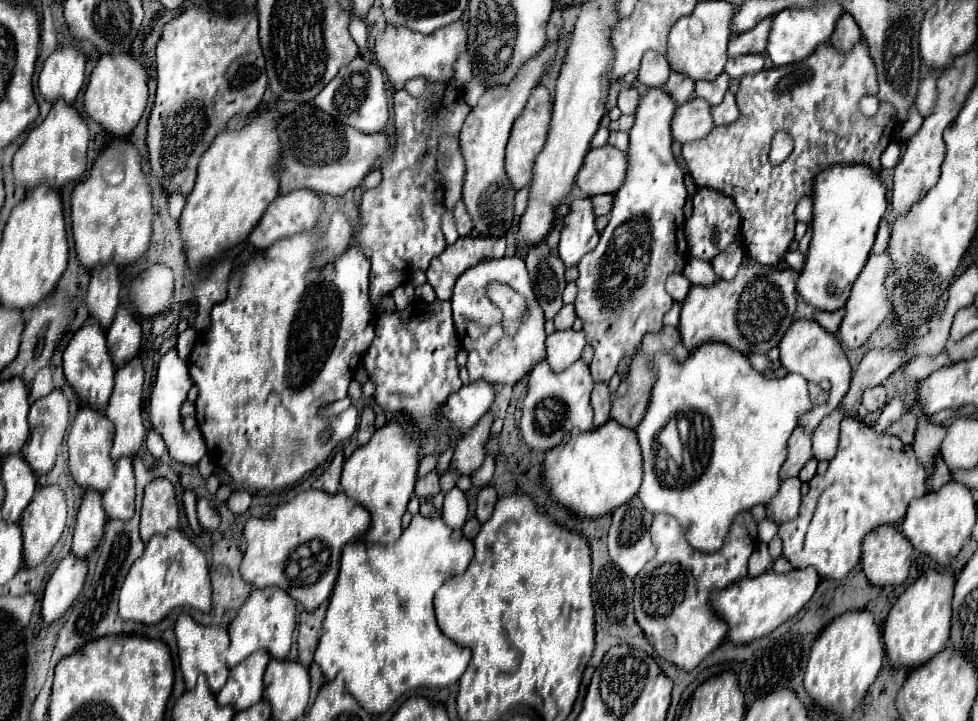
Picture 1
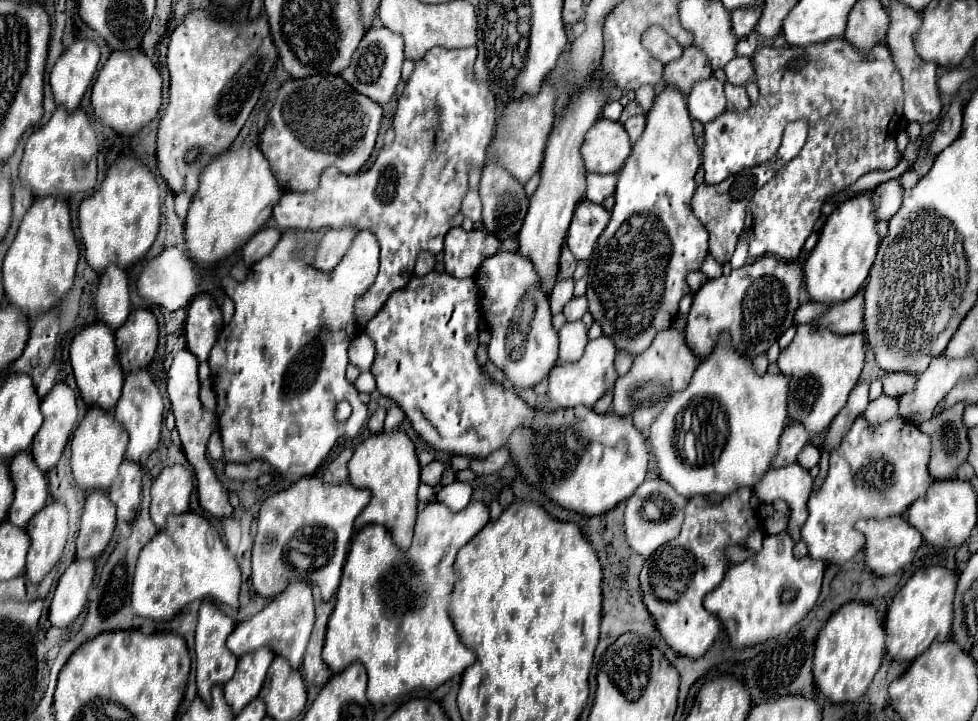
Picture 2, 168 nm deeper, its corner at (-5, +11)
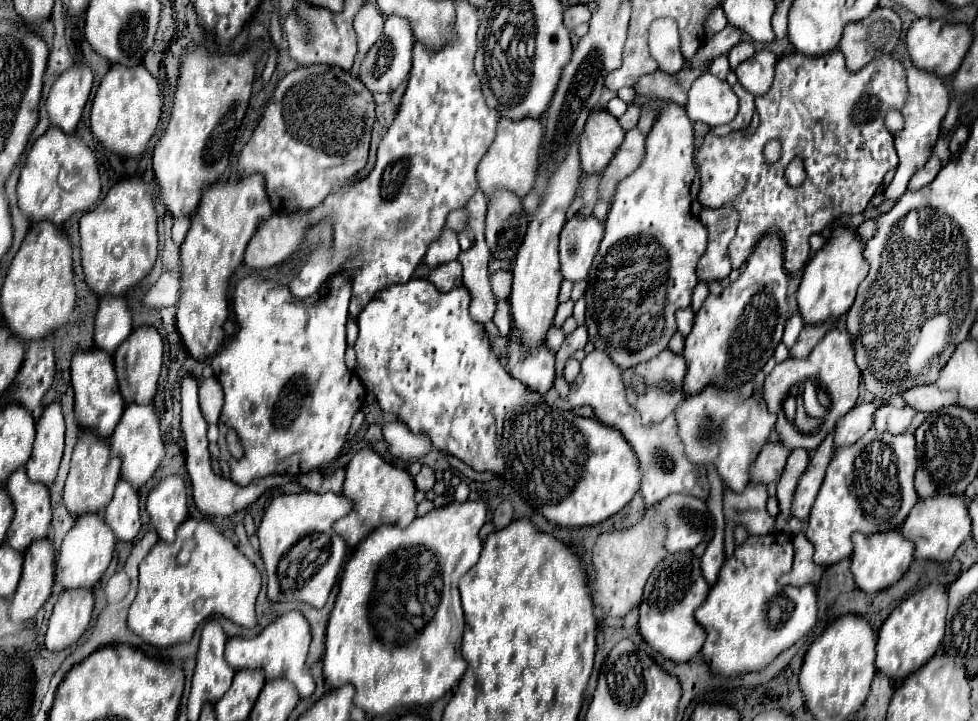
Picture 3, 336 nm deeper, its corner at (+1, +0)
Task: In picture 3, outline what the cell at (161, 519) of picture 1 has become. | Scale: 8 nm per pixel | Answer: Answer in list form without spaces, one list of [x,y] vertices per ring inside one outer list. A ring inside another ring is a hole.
[[[182,477],[162,479],[150,491],[146,511],[158,537],[166,543],[172,543],[176,527],[188,517],[188,495]]]

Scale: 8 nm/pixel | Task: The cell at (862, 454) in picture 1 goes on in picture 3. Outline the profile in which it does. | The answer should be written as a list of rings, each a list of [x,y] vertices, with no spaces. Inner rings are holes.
[[[870,429],[858,443],[838,449],[826,469],[826,479],[816,495],[806,529],[806,537],[816,549],[814,561],[822,567],[830,567],[850,557],[850,535],[854,531],[872,535],[898,529],[910,509],[918,503],[918,493],[914,491],[914,467],[916,449],[912,433],[892,435],[888,431],[878,433]]]

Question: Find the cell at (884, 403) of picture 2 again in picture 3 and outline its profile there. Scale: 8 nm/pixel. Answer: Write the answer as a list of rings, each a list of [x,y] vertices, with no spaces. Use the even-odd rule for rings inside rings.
[[[862,403],[856,405],[852,411],[848,411],[842,419],[836,423],[834,431],[834,447],[848,447],[854,445],[874,423],[874,411],[878,409],[878,403]]]

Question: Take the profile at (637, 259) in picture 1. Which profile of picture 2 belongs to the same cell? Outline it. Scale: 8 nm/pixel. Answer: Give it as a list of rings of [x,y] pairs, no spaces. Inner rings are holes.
[[[664,86],[646,114],[646,128],[642,136],[632,146],[632,154],[618,174],[618,186],[614,192],[616,206],[590,258],[586,290],[590,312],[602,326],[602,332],[616,338],[614,342],[618,350],[626,350],[636,356],[648,348],[658,330],[670,328],[672,318],[678,312],[680,298],[690,292],[684,276],[692,270],[700,270],[700,264],[704,262],[708,252],[708,232],[692,214],[692,196],[696,190],[694,174],[698,166],[700,150],[692,134],[686,98],[678,88]]]

